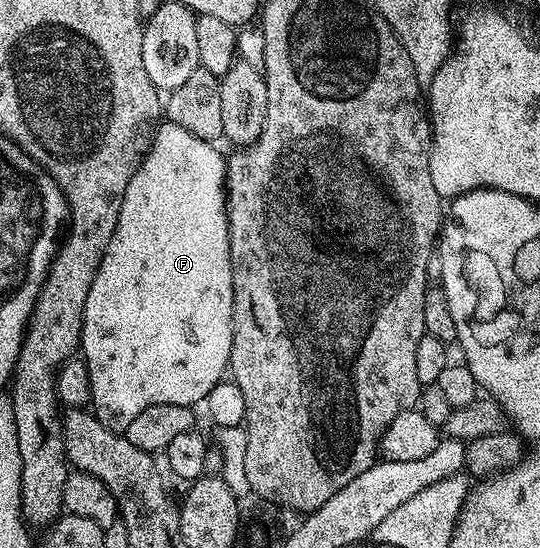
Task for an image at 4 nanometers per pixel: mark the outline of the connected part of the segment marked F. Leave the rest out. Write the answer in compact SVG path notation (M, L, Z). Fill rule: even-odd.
M162 123L158 126L158 131L154 135L153 141L150 143L150 149L146 153L146 158L142 160L142 166L134 172L132 179L128 183L128 187L124 191L124 199L120 207L120 215L116 223L116 231L112 235L112 239L108 243L108 247L104 251L104 259L100 259L100 267L96 271L96 279L92 279L92 287L88 290L88 303L84 303L84 315L82 316L82 344L80 346L81 356L86 362L88 371L90 372L90 382L92 383L92 412L100 423L104 423L104 427L115 431L125 431L130 425L130 419L135 417L139 409L147 409L153 405L189 405L191 407L205 402L206 397L217 387L218 383L227 376L228 366L230 363L230 352L232 351L232 331L234 330L234 296L232 295L232 263L230 262L230 244L228 243L228 219L226 218L226 163L227 158L221 157L214 150L215 146L209 141L201 141L196 139L196 135L188 135L188 131L184 131L184 127L176 127L169 123Z

